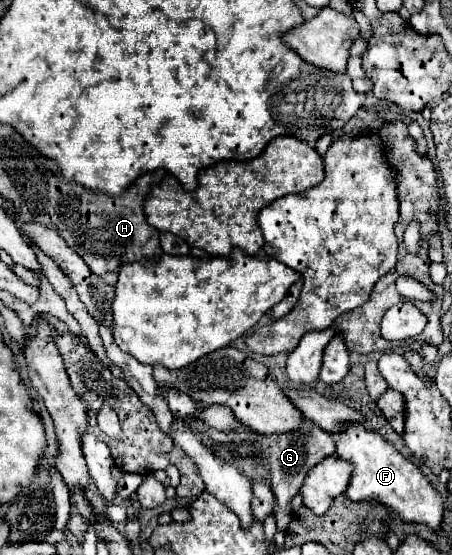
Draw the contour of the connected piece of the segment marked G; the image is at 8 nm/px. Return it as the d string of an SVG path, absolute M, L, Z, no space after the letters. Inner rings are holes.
M305 423L299 431L295 433L287 433L287 435L281 435L281 437L261 437L259 439L259 445L261 445L261 457L257 461L261 461L263 465L267 465L271 469L271 485L273 485L273 493L277 497L277 529L281 533L287 531L287 525L291 521L291 515L293 515L293 509L287 507L291 503L291 499L299 493L299 487L303 485L305 477L307 477L307 471L311 467L315 467L321 459L329 457L335 453L335 441L333 441L333 435L327 433L327 431L321 431L321 427L317 427L315 423Z

